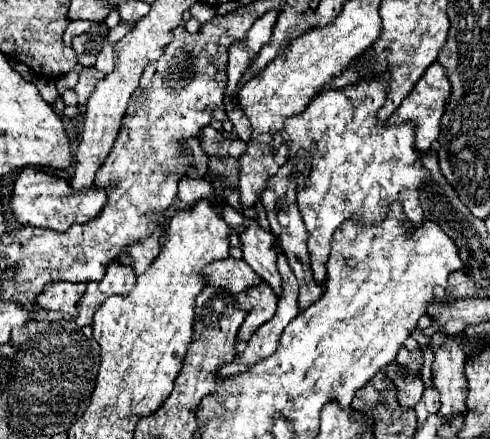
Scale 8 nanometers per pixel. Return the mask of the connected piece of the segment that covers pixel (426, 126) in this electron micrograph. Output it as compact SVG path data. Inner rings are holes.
M434 62L426 72L424 76L416 82L416 86L412 88L412 92L402 100L402 104L398 106L398 110L386 120L386 124L402 124L402 122L414 122L416 124L416 150L418 152L426 152L430 148L430 144L438 138L440 134L440 118L444 114L444 106L446 106L446 100L450 96L450 82L448 82L448 76L446 76L446 70L440 68L438 62Z

